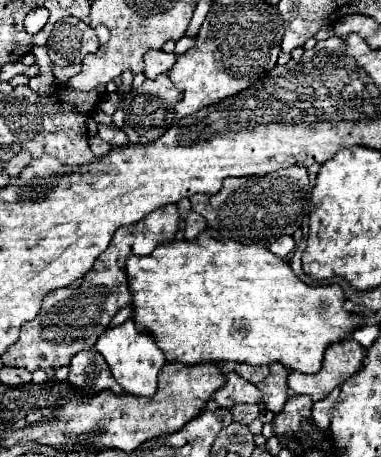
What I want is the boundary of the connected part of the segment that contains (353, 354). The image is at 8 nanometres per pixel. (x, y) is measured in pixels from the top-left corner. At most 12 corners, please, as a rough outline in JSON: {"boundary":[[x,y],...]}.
{"boundary":[[353,338],[329,346],[323,368],[291,372],[295,394],[317,402],[359,372],[365,348]]}

